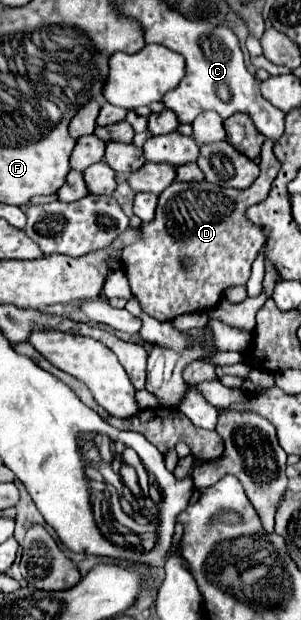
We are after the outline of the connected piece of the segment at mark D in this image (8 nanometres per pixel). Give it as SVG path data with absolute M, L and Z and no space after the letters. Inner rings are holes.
M276 140L264 142L262 154L260 154L260 176L246 190L238 192L236 188L222 188L222 186L210 184L206 180L202 180L202 182L172 182L158 196L156 218L150 224L142 226L144 238L132 246L126 246L120 256L124 274L130 282L130 290L134 294L134 298L140 302L140 308L144 314L148 314L160 322L170 322L178 314L210 310L222 300L222 292L226 288L248 282L250 266L252 266L256 254L262 250L266 236L260 226L246 220L244 212L252 204L258 204L268 196L270 186L280 172L280 162L274 158L274 152L272 152L274 144L276 144ZM180 256L190 258L188 270L184 270L180 266L180 260L178 260Z

